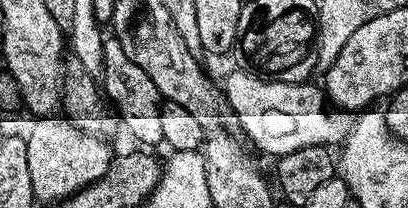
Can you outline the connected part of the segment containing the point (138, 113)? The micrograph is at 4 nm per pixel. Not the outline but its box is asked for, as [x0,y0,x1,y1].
[102,38,163,148]

